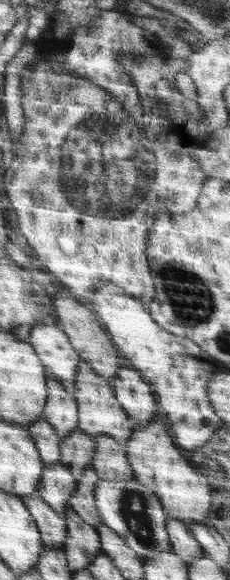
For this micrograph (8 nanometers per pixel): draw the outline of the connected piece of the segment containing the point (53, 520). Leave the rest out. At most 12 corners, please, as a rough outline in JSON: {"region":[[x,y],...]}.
{"region":[[40,494],[23,500],[44,542],[66,551],[69,522]]}

